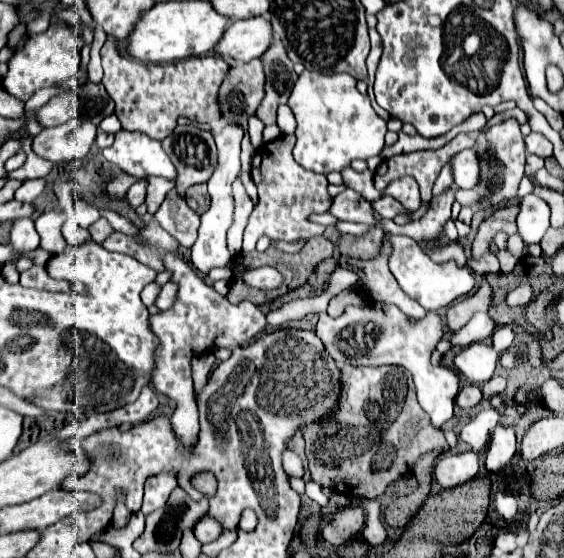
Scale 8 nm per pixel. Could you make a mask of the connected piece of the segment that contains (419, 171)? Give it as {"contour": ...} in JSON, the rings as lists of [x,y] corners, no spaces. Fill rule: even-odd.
{"contour":[[[458,134],[452,142],[438,150],[422,150],[422,152],[410,152],[410,154],[398,154],[388,160],[384,160],[386,168],[378,168],[374,172],[374,186],[376,190],[384,190],[390,182],[410,176],[418,182],[420,192],[424,196],[432,194],[432,186],[442,170],[442,166],[458,152],[466,148],[474,148],[476,140],[470,134]]]}

